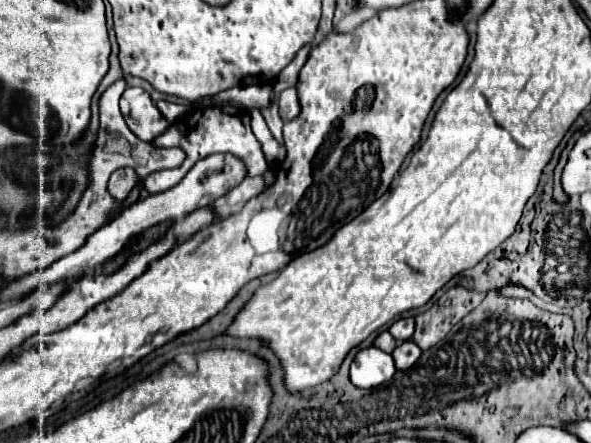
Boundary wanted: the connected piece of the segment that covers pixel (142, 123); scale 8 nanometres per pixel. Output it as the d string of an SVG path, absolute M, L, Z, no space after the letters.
M126 88L120 98L120 110L128 128L144 142L152 142L168 128L168 120L164 122L150 94L142 88Z

